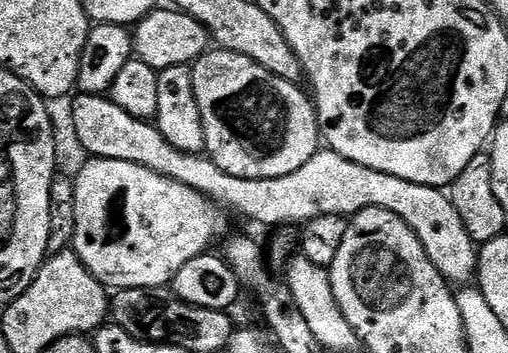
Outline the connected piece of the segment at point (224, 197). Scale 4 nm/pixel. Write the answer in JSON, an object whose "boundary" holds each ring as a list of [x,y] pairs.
{"boundary":[[[78,94],[73,100],[75,128],[79,135],[79,142],[89,157],[95,159],[114,159],[115,161],[131,161],[135,165],[143,165],[179,185],[187,185],[195,189],[199,194],[206,195],[214,203],[222,208],[234,211],[253,223],[262,223],[265,227],[281,227],[284,223],[297,223],[304,225],[315,217],[331,217],[332,215],[343,215],[352,217],[358,215],[363,209],[378,207],[395,213],[395,217],[402,219],[409,228],[419,237],[427,257],[439,269],[444,279],[453,285],[469,285],[477,277],[477,253],[478,244],[473,242],[472,237],[463,229],[463,221],[459,221],[459,213],[455,213],[455,205],[449,200],[448,194],[442,188],[428,187],[427,185],[415,185],[411,181],[403,181],[403,177],[391,177],[387,173],[379,173],[379,169],[367,169],[367,165],[359,165],[355,161],[347,161],[339,153],[328,149],[319,149],[295,173],[287,173],[283,177],[271,177],[270,179],[248,179],[247,177],[235,177],[209,158],[208,154],[192,155],[183,153],[159,133],[159,129],[150,120],[131,117],[129,111],[119,109],[112,99],[105,95]]]}

